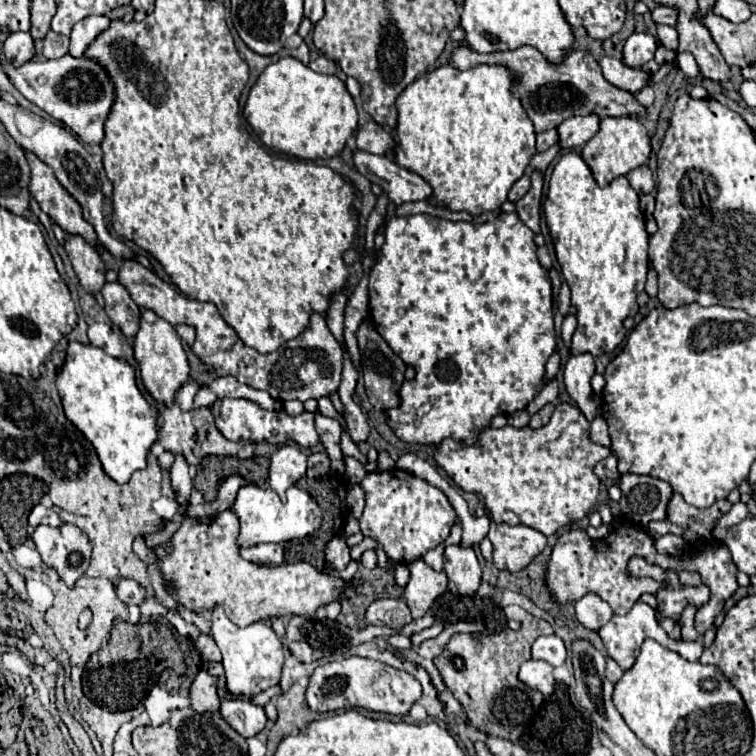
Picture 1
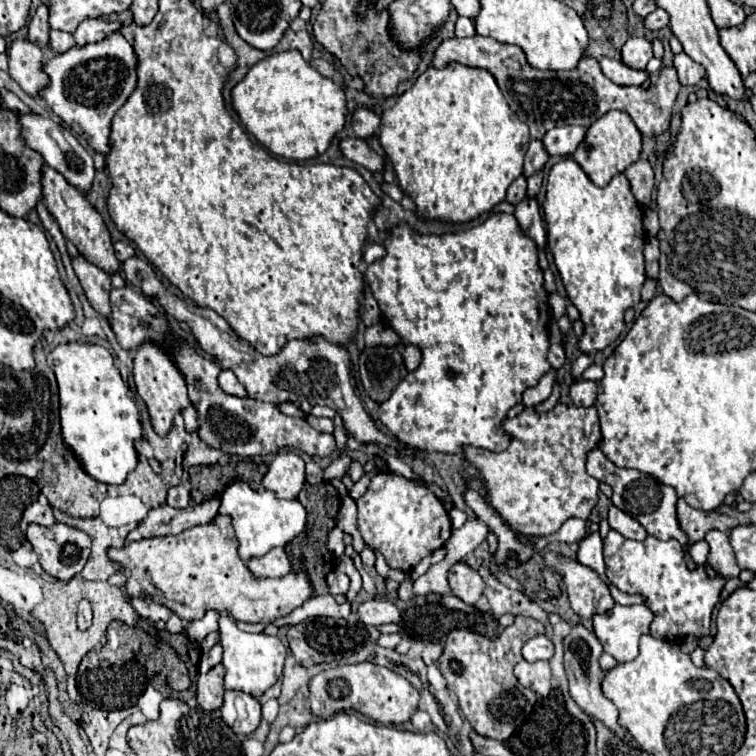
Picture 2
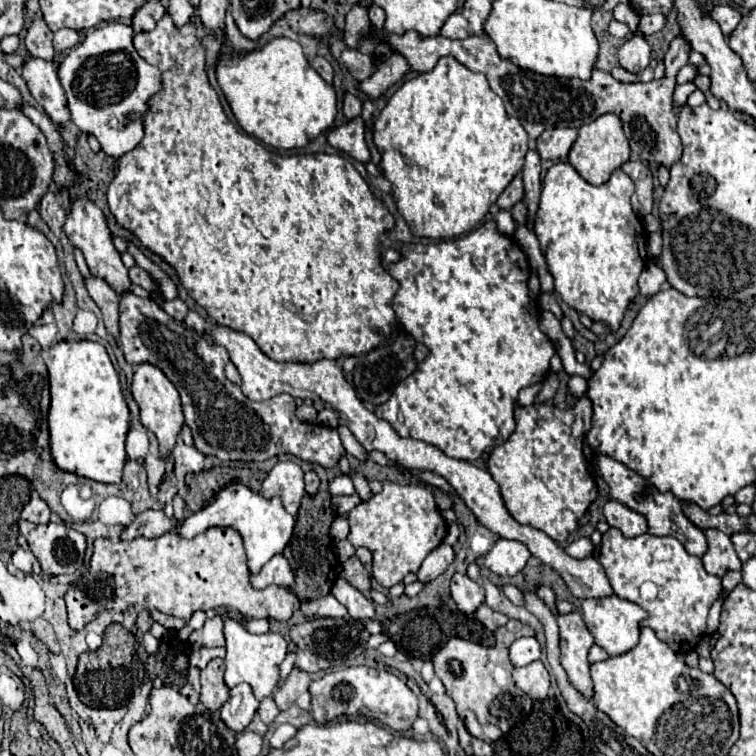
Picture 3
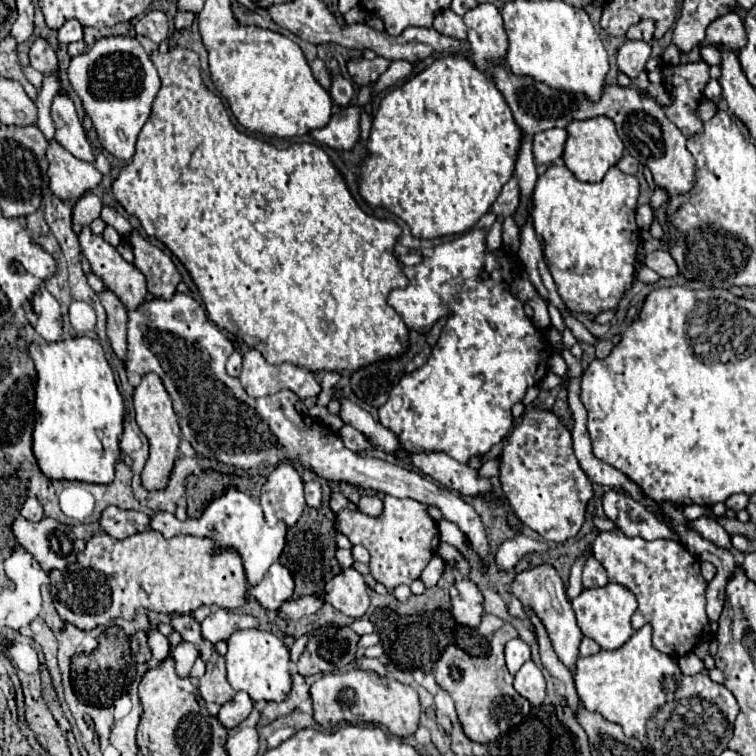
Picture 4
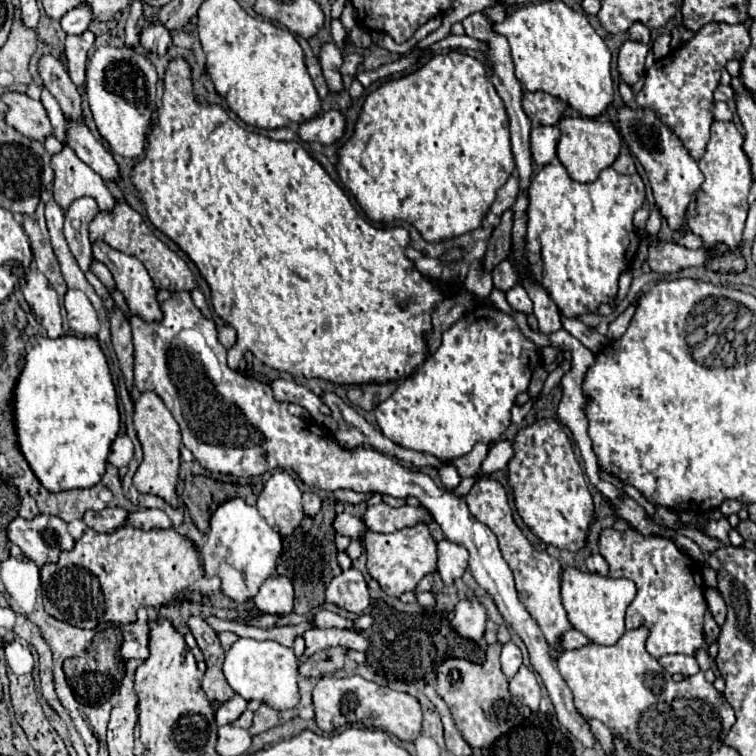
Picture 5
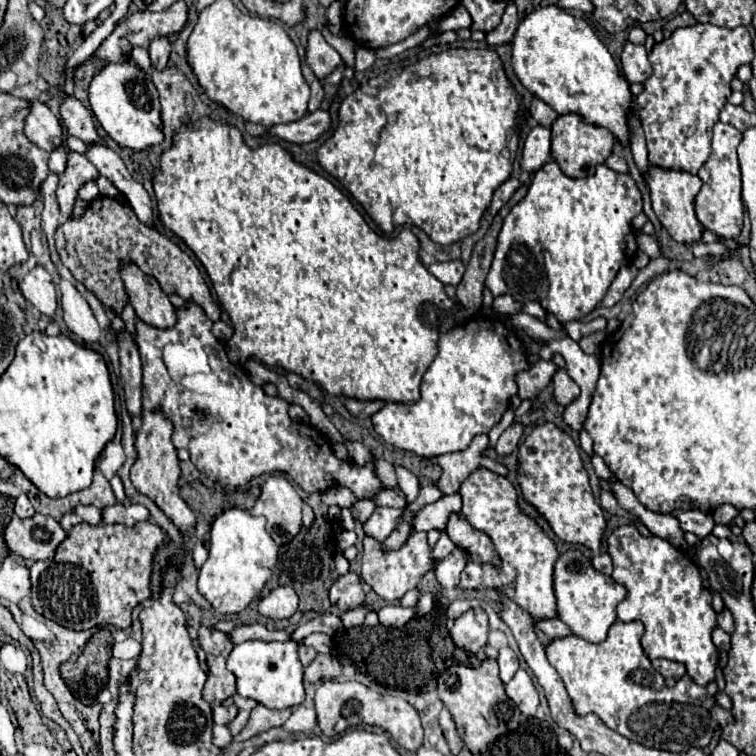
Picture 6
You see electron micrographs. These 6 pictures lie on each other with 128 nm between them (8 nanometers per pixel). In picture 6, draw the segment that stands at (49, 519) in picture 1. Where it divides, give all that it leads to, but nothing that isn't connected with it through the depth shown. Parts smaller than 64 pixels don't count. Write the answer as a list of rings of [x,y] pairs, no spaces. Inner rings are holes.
[[[20,494],[20,496],[16,498],[14,512],[16,512],[20,518],[30,518],[30,516],[34,516],[34,508],[32,508],[32,504],[30,504],[30,500],[28,500],[26,494]]]

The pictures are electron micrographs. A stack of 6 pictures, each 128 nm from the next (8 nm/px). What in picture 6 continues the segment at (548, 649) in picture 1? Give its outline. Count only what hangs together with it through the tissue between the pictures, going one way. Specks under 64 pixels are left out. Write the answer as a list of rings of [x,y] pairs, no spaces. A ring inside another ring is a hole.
[[[504,646],[500,650],[498,666],[500,666],[500,680],[504,684],[508,684],[512,680],[512,676],[516,674],[516,670],[518,670],[518,658],[516,658],[516,654],[508,646]]]

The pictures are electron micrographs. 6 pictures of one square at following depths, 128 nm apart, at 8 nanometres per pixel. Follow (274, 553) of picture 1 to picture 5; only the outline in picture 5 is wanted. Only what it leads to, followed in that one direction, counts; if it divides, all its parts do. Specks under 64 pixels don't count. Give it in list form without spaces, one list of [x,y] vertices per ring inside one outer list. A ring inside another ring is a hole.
[[[270,576],[254,596],[254,604],[264,614],[290,614],[294,604],[292,582],[286,576]]]

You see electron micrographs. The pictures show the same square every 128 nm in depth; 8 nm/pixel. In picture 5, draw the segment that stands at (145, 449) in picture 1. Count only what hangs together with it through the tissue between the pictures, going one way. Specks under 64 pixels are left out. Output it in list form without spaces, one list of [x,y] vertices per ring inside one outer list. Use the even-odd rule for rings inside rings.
[[[30,336],[26,342],[26,362],[14,386],[14,428],[16,444],[34,476],[50,492],[64,492],[74,488],[92,488],[106,472],[106,458],[120,428],[120,414],[116,390],[112,384],[108,362],[96,338],[60,336],[56,340],[44,336]]]

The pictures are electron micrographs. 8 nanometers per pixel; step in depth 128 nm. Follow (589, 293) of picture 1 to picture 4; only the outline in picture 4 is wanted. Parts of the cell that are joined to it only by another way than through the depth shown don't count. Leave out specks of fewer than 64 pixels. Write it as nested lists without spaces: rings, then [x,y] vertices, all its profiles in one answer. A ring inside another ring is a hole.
[[[562,164],[548,166],[548,170],[538,178],[534,196],[532,196],[530,216],[532,216],[536,236],[542,238],[542,250],[544,250],[546,264],[570,312],[600,314],[600,312],[612,310],[618,306],[622,292],[632,284],[634,258],[640,246],[640,232],[634,222],[638,196],[640,196],[640,188],[638,188],[636,176],[624,174],[616,166],[612,166],[606,172],[604,180],[598,184],[576,180],[574,174]]]

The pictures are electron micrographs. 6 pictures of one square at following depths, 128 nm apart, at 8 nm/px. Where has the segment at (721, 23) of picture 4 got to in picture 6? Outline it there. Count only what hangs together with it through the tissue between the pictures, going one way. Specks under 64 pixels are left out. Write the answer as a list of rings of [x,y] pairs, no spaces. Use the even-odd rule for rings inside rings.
[[[714,24],[676,28],[668,38],[654,44],[648,58],[654,74],[636,98],[636,112],[648,142],[648,160],[664,170],[696,174],[710,156],[712,128],[732,94],[730,82],[738,68],[754,58],[748,28],[720,28]]]

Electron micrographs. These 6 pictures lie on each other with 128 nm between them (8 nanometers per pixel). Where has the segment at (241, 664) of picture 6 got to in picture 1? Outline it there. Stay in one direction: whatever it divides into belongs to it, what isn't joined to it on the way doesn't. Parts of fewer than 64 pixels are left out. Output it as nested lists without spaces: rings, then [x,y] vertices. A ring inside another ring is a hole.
[[[214,608],[212,610],[212,636],[218,648],[222,650],[226,686],[232,694],[260,694],[280,682],[284,650],[282,650],[280,638],[274,634],[270,624],[254,622],[246,628],[240,628],[232,624],[230,618],[226,618],[226,614],[220,608]]]

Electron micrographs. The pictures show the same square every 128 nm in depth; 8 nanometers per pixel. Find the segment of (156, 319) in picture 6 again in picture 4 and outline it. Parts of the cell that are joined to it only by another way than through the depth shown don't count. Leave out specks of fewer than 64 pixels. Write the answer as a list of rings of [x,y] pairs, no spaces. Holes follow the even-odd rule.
[[[82,228],[82,232],[78,234],[78,242],[80,242],[82,254],[84,254],[84,256],[88,258],[88,262],[90,262],[92,272],[94,272],[98,278],[102,278],[102,282],[106,284],[106,288],[112,290],[112,292],[122,300],[122,304],[124,304],[128,310],[136,310],[138,306],[144,304],[146,292],[148,292],[148,290],[146,290],[146,278],[144,278],[144,274],[142,274],[136,266],[132,266],[130,262],[126,262],[126,260],[120,256],[120,252],[118,252],[112,244],[108,244],[102,236],[92,234],[90,228]]]

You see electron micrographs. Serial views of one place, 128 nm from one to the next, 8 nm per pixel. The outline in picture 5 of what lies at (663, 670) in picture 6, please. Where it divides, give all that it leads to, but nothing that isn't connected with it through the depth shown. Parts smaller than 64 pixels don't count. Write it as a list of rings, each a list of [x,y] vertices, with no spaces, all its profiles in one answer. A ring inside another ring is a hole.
[[[684,654],[662,656],[658,662],[662,664],[662,668],[664,668],[668,674],[692,676],[692,674],[696,674],[696,672],[700,670],[700,668],[698,668],[698,662],[696,662],[692,656],[684,656]]]

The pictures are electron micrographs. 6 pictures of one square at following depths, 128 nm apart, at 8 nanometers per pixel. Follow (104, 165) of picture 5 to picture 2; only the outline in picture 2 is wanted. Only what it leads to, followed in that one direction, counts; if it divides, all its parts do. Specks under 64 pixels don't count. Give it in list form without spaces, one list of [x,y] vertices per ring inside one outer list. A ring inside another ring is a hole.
[[[14,40],[8,48],[10,76],[22,86],[32,98],[40,98],[40,92],[48,86],[48,76],[42,70],[42,50],[28,40]]]

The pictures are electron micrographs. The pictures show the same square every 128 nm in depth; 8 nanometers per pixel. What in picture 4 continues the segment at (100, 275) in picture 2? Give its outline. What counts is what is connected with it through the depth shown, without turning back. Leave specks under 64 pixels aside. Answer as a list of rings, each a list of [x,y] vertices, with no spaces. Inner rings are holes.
[[[110,290],[100,292],[98,298],[100,298],[100,302],[102,302],[102,306],[106,308],[106,314],[108,314],[108,338],[110,338],[112,350],[124,362],[126,360],[126,322],[128,322],[128,310],[120,302],[120,298],[114,292],[110,292]]]

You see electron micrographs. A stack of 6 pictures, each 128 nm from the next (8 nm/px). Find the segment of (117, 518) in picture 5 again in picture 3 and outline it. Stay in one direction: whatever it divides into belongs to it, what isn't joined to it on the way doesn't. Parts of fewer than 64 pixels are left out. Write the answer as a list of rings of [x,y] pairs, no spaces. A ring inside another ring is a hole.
[[[146,510],[136,514],[134,520],[120,532],[120,540],[134,540],[138,536],[158,538],[176,527],[176,518],[166,518],[162,510]]]

